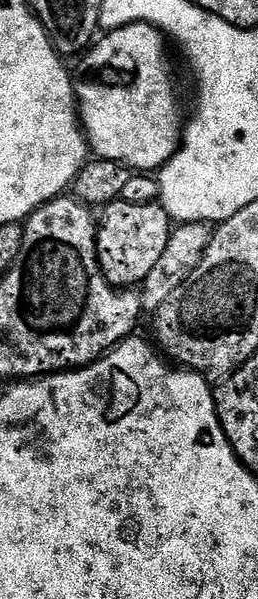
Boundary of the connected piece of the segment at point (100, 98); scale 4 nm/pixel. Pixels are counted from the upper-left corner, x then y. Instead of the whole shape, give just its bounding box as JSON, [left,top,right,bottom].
[76,22,184,172]

